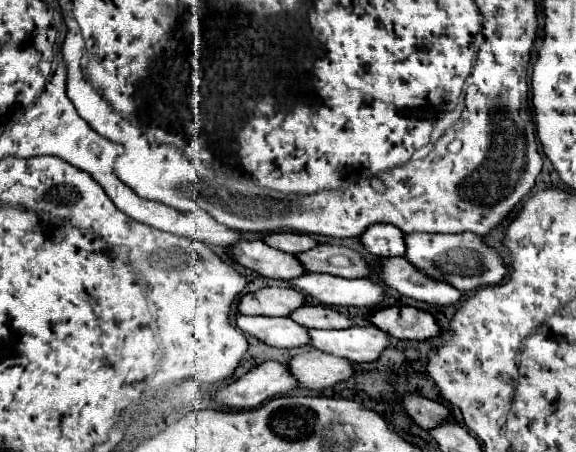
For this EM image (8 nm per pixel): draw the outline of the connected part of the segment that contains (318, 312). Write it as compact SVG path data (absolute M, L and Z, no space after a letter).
M322 304L320 306L302 306L294 314L290 314L290 318L294 318L294 322L302 322L302 326L306 326L306 328L344 330L348 326L354 326L354 322L348 314L342 314L336 308L322 306Z

